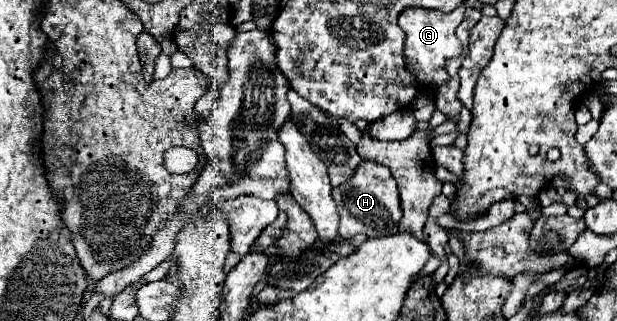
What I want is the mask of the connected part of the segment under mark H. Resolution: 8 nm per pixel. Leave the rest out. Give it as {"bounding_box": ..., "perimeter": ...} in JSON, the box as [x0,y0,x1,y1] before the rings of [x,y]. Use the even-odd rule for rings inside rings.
{"bounding_box":[333,161,401,239],"perimeter":[[[361,161],[345,183],[333,189],[333,199],[339,207],[339,233],[349,239],[351,235],[365,233],[367,237],[385,237],[397,233],[399,219],[401,219],[401,205],[395,179],[387,167],[381,167],[373,161]]]}

